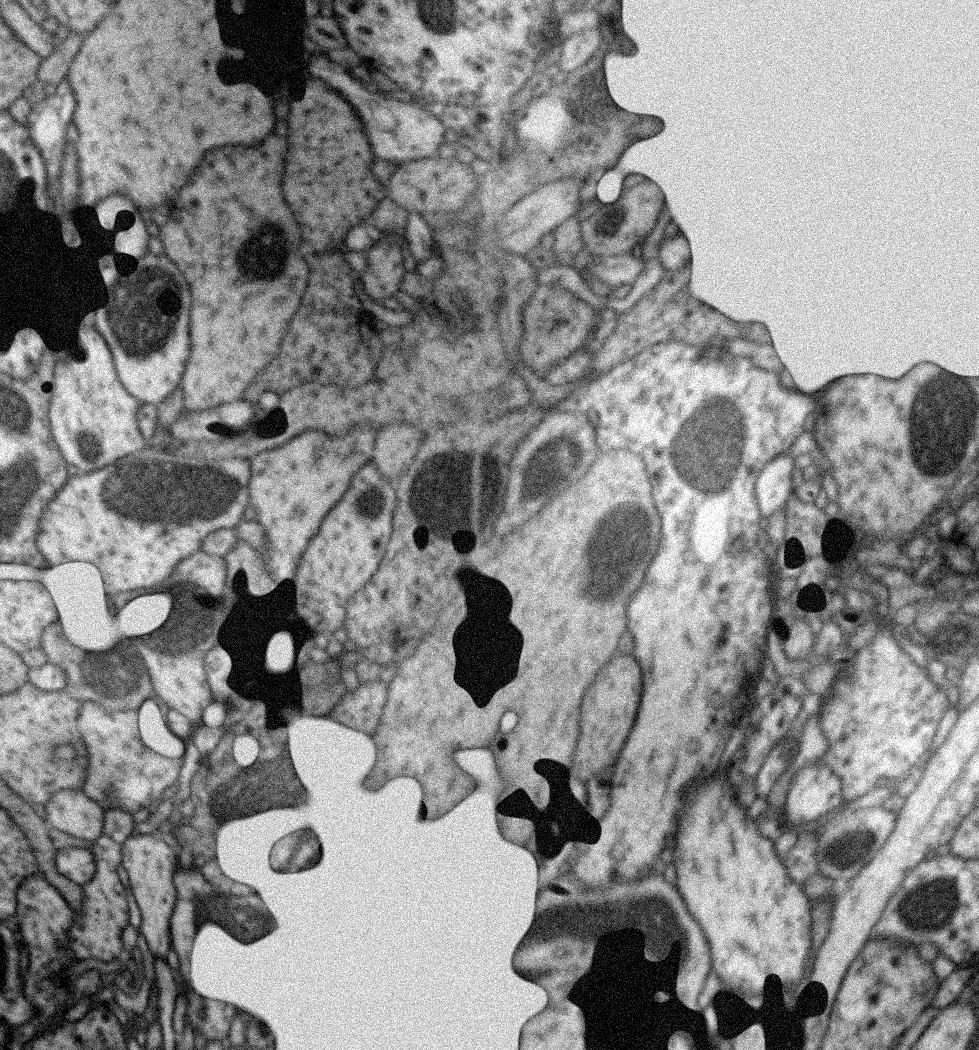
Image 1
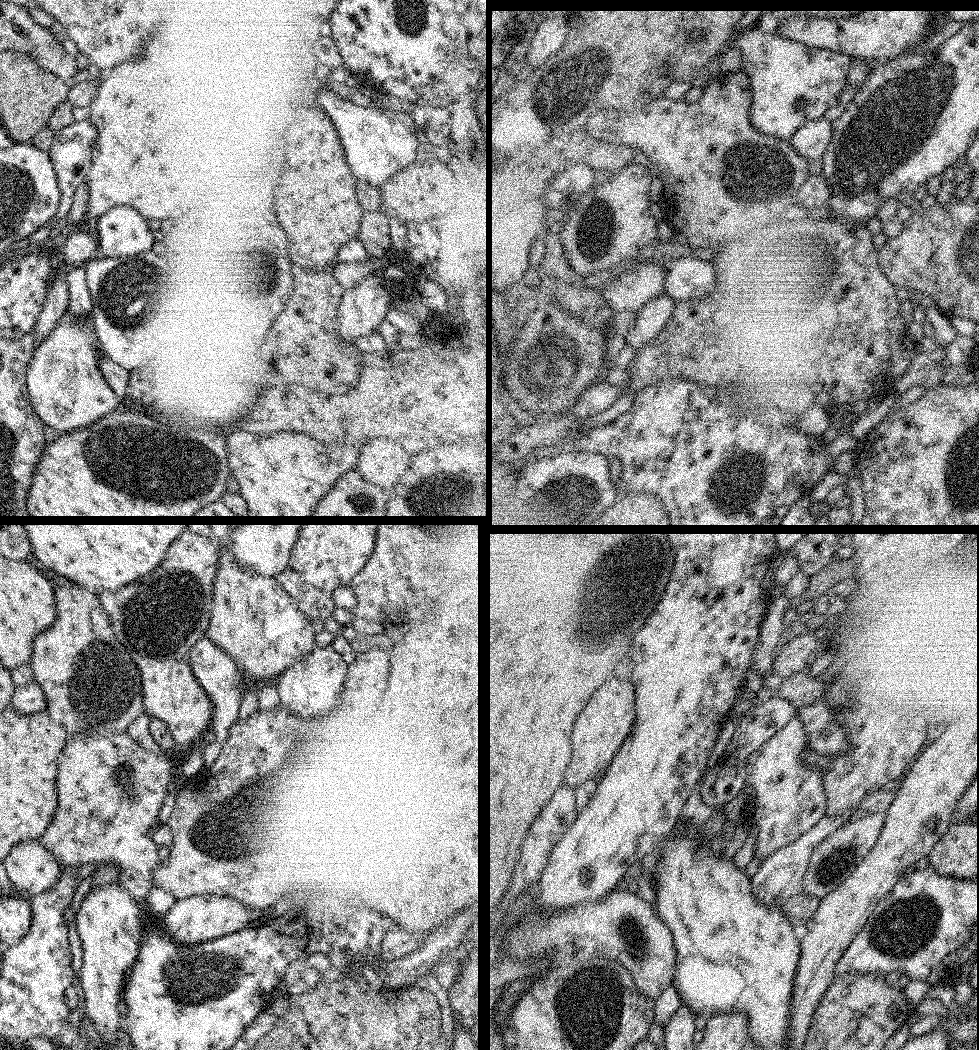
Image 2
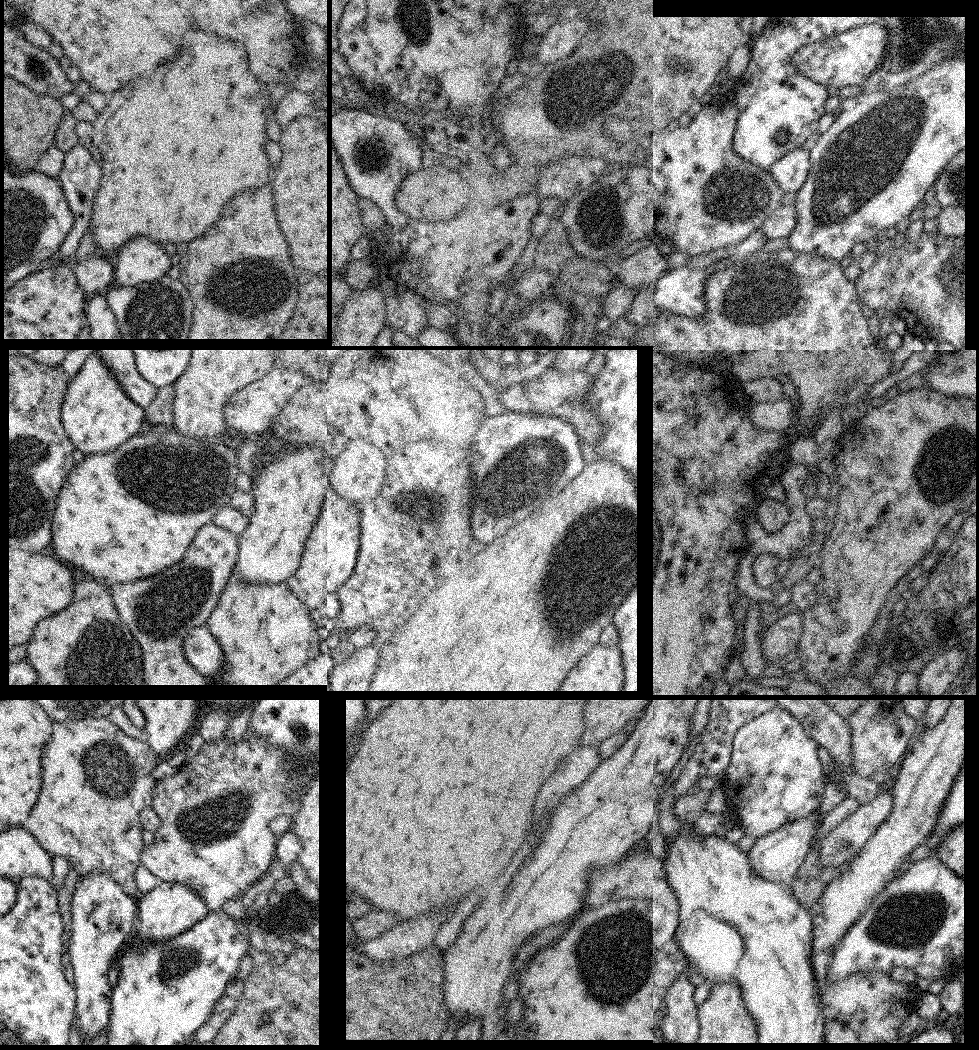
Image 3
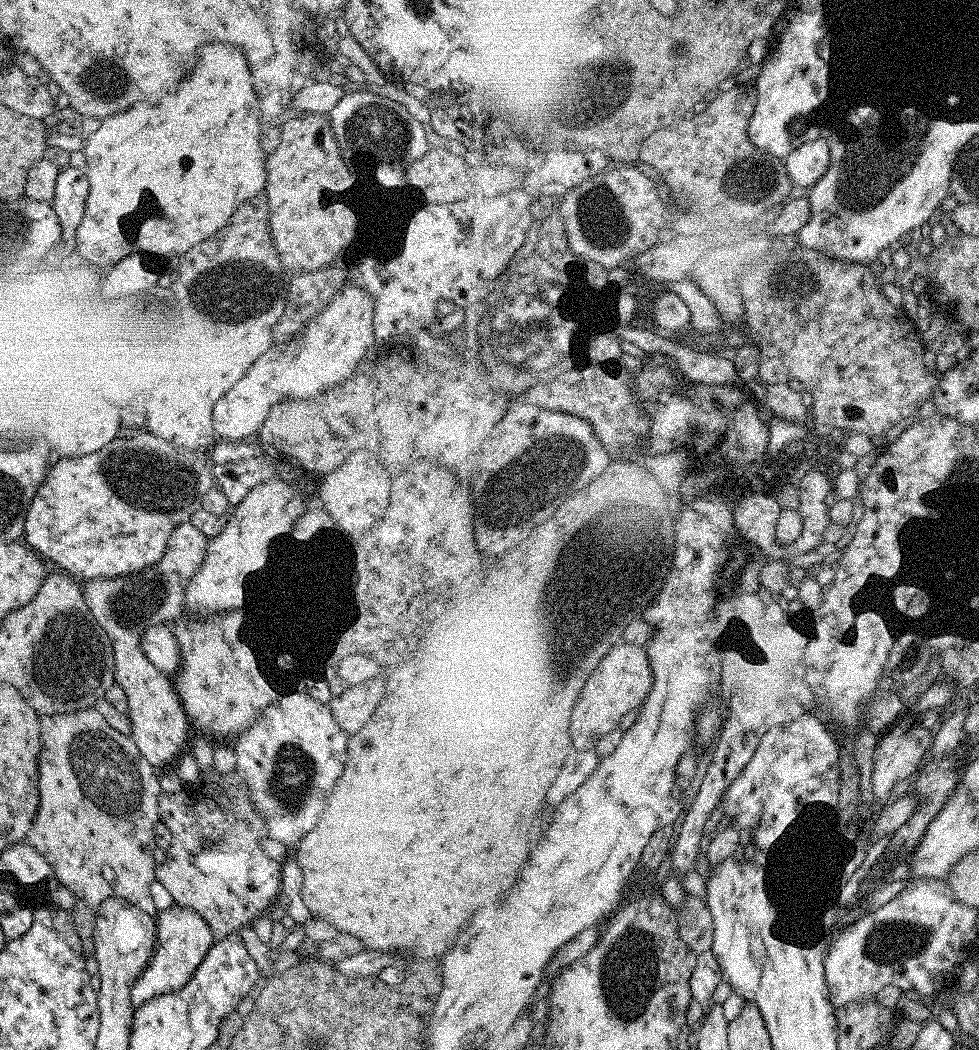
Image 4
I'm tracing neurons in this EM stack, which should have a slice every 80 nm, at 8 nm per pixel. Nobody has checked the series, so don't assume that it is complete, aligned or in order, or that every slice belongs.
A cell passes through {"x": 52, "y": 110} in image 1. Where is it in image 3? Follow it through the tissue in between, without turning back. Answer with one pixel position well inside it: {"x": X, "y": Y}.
{"x": 80, "y": 175}

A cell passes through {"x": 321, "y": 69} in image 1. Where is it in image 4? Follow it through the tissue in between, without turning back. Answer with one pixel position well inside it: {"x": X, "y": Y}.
{"x": 379, "y": 138}

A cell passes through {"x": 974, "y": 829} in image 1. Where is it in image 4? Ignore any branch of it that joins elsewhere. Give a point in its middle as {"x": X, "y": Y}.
{"x": 978, "y": 879}

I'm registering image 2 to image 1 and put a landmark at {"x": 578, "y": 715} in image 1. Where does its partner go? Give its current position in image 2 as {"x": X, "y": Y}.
{"x": 570, "y": 730}

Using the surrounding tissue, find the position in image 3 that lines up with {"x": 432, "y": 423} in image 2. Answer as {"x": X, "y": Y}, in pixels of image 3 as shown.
{"x": 410, "y": 413}

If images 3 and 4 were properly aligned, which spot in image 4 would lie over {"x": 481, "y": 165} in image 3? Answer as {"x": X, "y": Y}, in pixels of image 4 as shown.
{"x": 482, "y": 153}

